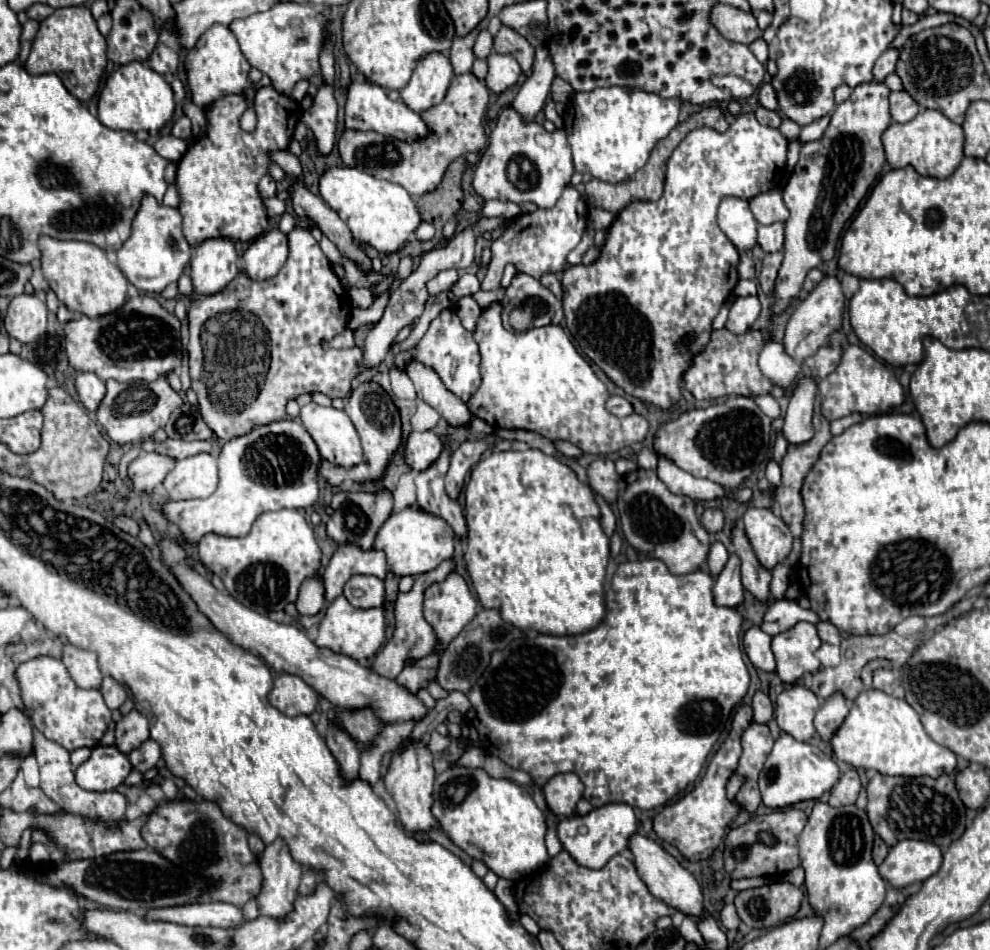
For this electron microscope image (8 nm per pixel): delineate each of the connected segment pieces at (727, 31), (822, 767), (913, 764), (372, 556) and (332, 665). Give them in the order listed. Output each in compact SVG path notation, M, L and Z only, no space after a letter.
M716 3L710 9L710 23L714 23L714 27L724 39L744 43L744 45L752 43L756 37L762 35L756 17L752 13L744 13L736 7L722 5L722 3Z
M782 733L780 739L774 743L772 753L768 755L760 771L758 787L760 787L764 805L776 809L776 807L788 807L806 799L820 799L836 785L838 777L840 777L840 771L834 759L826 757L816 745L796 741L790 735Z
M880 689L862 691L838 731L830 739L836 759L854 765L856 769L876 769L882 775L904 775L904 777L940 777L956 769L956 755L930 739L924 731L918 713L906 703Z
M354 543L338 545L328 567L322 573L326 585L326 601L328 603L334 601L342 593L344 583L356 573L374 575L384 581L388 573L384 551L378 549L362 551L362 547L354 547Z
M164 539L160 547L162 547L166 565L174 571L180 585L194 599L198 609L214 623L214 627L218 631L222 631L224 635L228 635L236 645L256 651L276 671L284 671L284 673L302 677L312 689L316 689L322 697L326 697L338 709L374 707L374 711L378 711L378 719L382 719L382 723L386 723L386 725L396 723L396 721L422 721L428 715L428 707L420 701L420 697L410 693L406 687L402 687L394 679L374 675L374 671L370 667L362 665L356 659L350 659L348 655L338 655L326 647L320 649L296 625L274 623L268 617L244 607L230 595L214 589L214 585L210 581L206 581L202 575L198 575L196 571L192 571L186 565L188 551L182 545Z

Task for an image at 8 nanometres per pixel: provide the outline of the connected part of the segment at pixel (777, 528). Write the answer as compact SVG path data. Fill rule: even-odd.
M750 505L742 517L746 537L758 557L758 561L766 569L774 569L778 563L786 561L792 549L792 533L782 523L778 515L770 507L754 507Z

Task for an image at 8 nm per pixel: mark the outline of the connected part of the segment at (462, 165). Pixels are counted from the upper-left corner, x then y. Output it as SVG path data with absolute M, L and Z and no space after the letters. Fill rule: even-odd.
M464 157L454 159L442 177L442 183L434 191L414 199L418 203L418 211L420 211L422 219L432 223L438 231L434 245L440 239L440 231L442 231L444 223L450 221L456 215L456 211L462 207L464 195L462 195L460 181L462 181L464 169L466 169L466 159Z

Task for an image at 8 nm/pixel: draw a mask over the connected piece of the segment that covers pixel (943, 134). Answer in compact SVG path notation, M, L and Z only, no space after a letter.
M922 109L908 123L892 123L884 131L882 141L884 141L884 151L886 151L886 159L888 159L890 167L898 169L898 167L912 165L924 177L946 179L948 175L952 175L956 171L956 167L964 159L962 127L952 123L948 117L944 117L940 111L934 111L934 109Z

